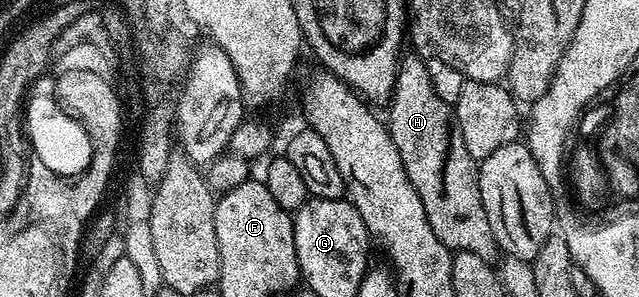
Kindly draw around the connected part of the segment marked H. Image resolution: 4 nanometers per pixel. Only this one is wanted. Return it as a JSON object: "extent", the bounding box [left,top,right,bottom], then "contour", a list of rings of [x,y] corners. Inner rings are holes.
{"extent":[387,57,499,262],"contour":[[[408,57],[397,66],[393,96],[387,105],[387,128],[399,151],[399,159],[403,159],[407,179],[417,188],[431,231],[439,235],[449,250],[459,253],[471,251],[471,255],[479,255],[479,259],[496,262],[499,250],[491,223],[487,223],[487,211],[483,211],[479,163],[463,143],[454,106],[443,103],[443,99],[435,95],[425,61]]]}

